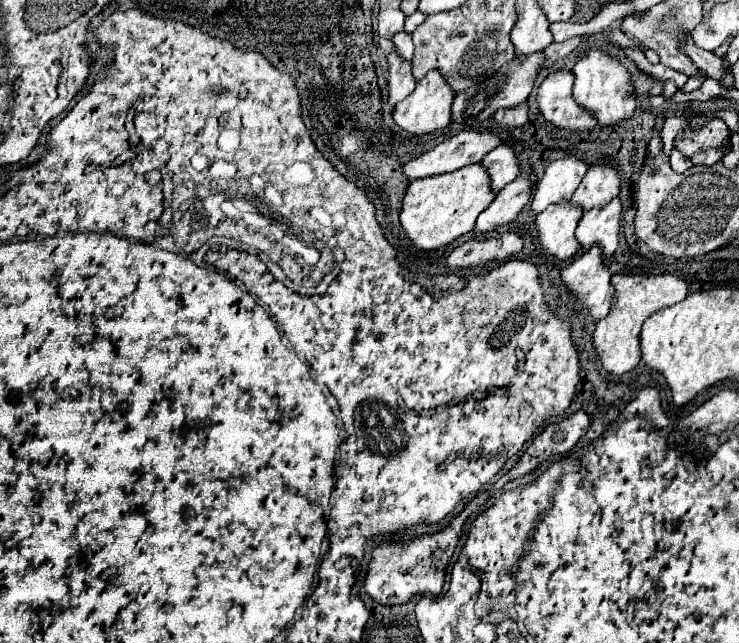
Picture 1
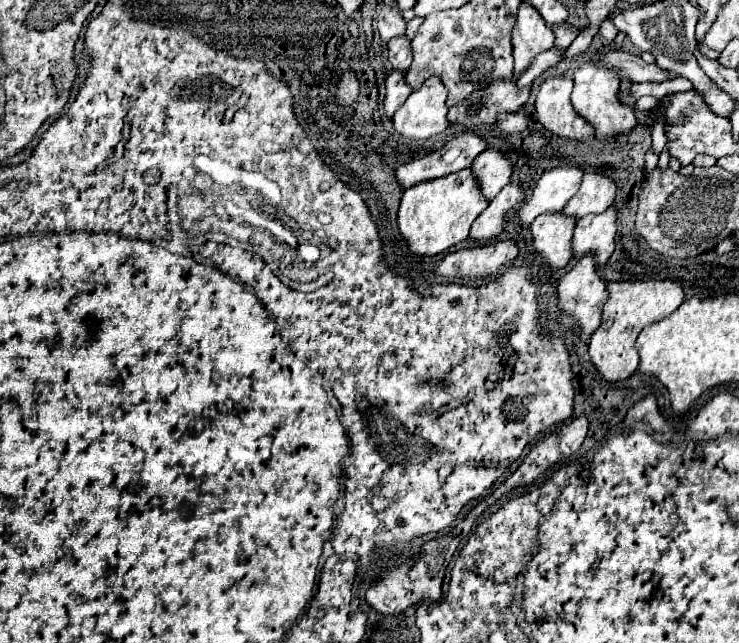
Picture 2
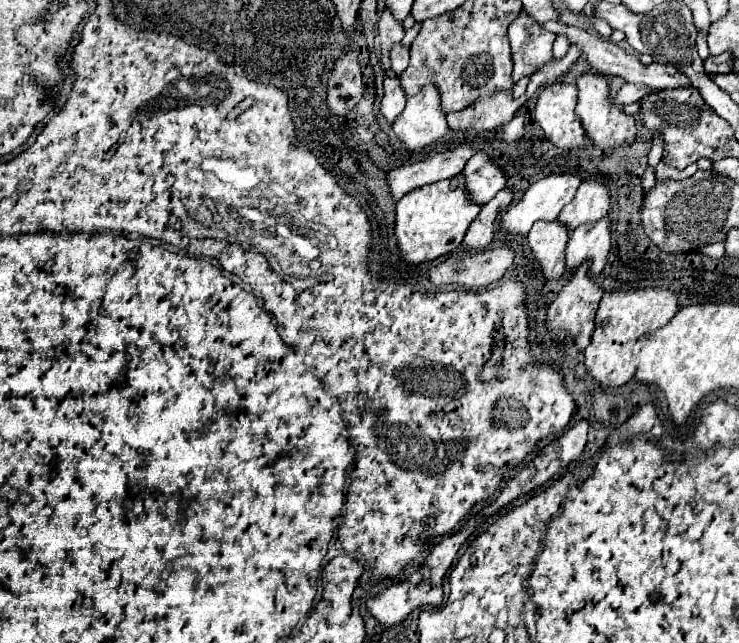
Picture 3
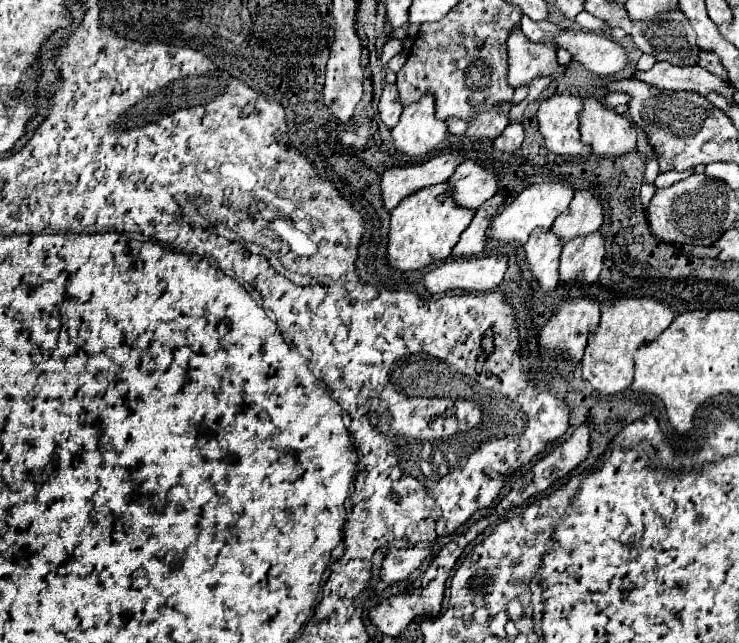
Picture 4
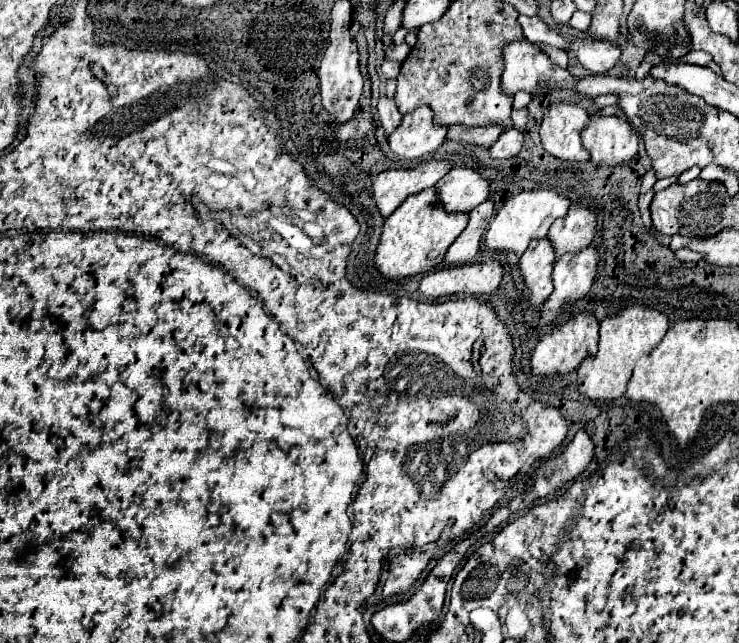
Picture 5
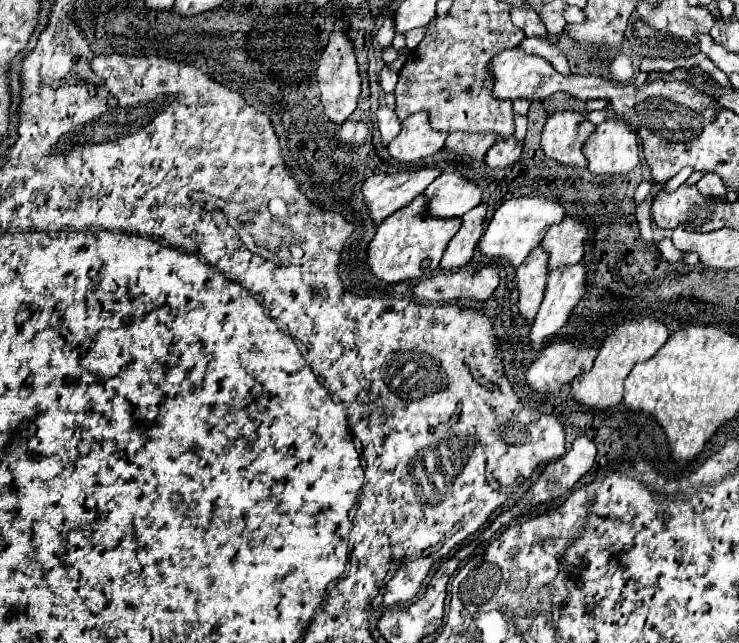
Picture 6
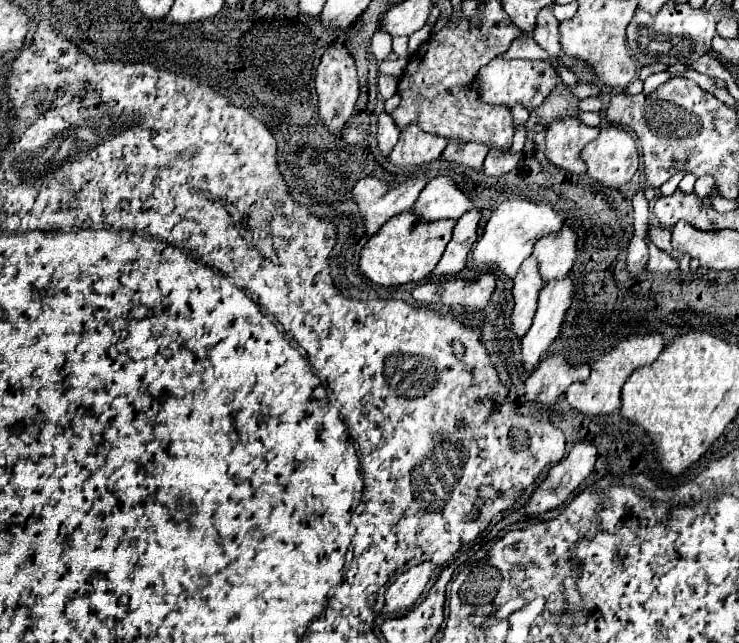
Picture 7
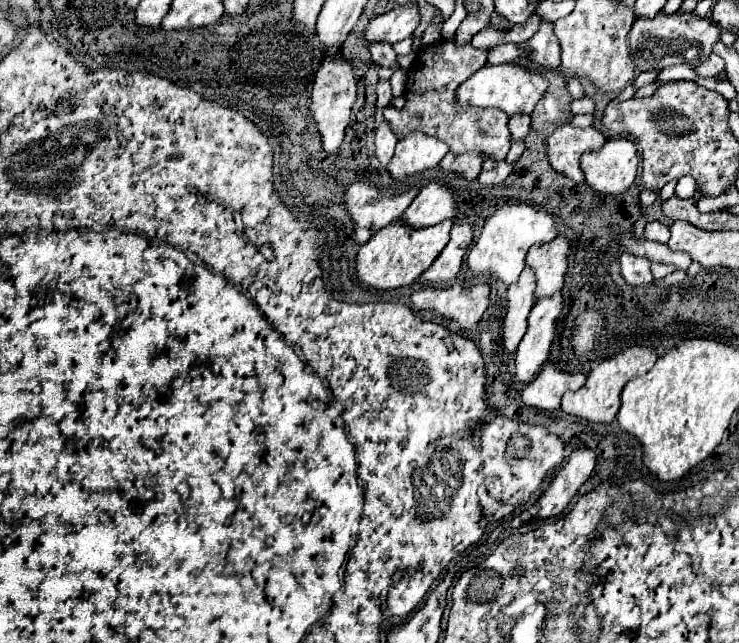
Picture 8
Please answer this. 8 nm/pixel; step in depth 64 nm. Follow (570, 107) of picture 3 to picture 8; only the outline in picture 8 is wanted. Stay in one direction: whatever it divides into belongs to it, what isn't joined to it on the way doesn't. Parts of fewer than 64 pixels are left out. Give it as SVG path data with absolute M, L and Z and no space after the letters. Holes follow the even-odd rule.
M558 126L554 134L548 138L548 160L552 168L576 184L584 182L584 174L580 170L580 156L588 150L596 150L604 146L606 136L596 128L576 130L572 126Z

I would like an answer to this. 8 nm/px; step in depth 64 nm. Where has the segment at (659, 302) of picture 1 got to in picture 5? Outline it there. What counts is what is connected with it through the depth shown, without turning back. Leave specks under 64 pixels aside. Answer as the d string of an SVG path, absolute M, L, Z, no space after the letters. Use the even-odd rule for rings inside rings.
M628 306L616 316L608 316L600 324L600 342L598 352L592 358L586 358L578 368L578 392L594 402L618 400L626 394L626 384L632 376L632 368L638 356L644 356L660 344L668 332L668 318L656 310L644 306Z

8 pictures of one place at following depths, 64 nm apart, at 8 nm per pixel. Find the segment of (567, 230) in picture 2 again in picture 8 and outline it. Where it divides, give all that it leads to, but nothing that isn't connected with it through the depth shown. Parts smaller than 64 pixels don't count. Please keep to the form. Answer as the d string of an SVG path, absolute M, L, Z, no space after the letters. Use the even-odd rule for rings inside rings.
M524 268L518 282L508 288L508 310L502 324L502 346L508 354L514 354L526 332L526 318L534 306L534 288L536 278L530 268Z

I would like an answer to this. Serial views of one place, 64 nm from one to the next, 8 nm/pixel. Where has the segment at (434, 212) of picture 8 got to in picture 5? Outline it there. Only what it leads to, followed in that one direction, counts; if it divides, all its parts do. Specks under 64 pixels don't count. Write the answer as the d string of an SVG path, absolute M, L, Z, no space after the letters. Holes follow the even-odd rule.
M452 168L436 184L438 202L446 212L464 214L482 204L488 194L488 182L472 168Z

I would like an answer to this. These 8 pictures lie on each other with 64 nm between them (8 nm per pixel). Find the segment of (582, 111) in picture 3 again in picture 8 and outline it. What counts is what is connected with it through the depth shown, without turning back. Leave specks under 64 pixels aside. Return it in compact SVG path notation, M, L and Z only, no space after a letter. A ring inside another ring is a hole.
M612 138L600 150L582 156L586 184L598 194L618 196L630 190L636 178L638 154L628 138Z

